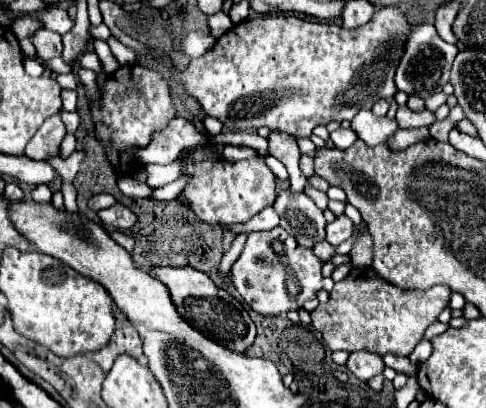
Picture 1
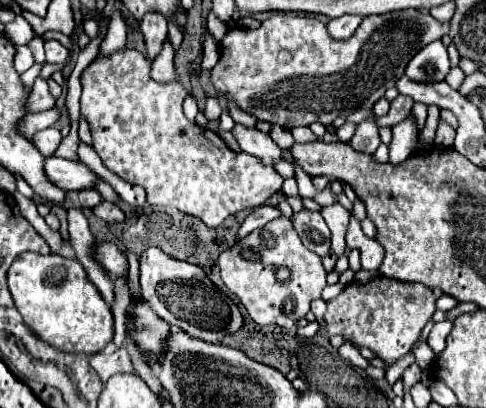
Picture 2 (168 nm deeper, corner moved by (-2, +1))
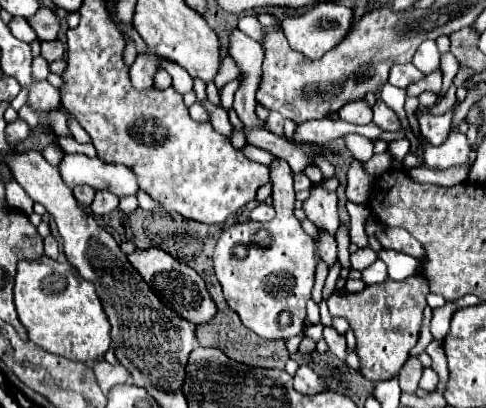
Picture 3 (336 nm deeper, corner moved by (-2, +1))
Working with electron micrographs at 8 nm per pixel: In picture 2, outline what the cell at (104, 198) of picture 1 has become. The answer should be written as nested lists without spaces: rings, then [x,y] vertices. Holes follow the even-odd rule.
[[[84,189],[84,191],[78,193],[78,197],[80,197],[80,205],[90,207],[90,209],[102,201],[102,197],[100,197],[100,193],[96,189]]]

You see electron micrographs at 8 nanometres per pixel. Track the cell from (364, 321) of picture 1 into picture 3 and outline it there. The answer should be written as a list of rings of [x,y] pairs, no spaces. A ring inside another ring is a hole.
[[[412,275],[404,281],[386,279],[384,283],[368,285],[360,293],[338,295],[332,293],[326,299],[332,317],[344,317],[356,339],[358,339],[358,357],[362,363],[360,373],[370,381],[384,381],[398,375],[400,367],[406,363],[410,349],[418,341],[418,331],[422,325],[422,311],[428,305],[428,283],[422,275]]]

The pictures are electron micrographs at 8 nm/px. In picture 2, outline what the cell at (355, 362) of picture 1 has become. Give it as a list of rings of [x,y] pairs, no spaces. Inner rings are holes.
[[[344,341],[344,343],[338,347],[338,353],[340,353],[340,357],[344,357],[346,361],[350,361],[352,365],[356,365],[356,367],[360,367],[360,369],[368,367],[368,359],[364,359],[350,341]]]

